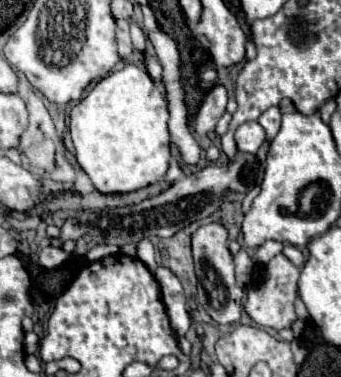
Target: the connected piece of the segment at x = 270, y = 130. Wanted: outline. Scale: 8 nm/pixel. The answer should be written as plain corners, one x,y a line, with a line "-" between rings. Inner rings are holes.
279,107
273,109
273,121
261,121
261,125
265,127
267,137
273,139
273,135
277,135
277,131
279,131
279,127
281,127
281,113
279,113

